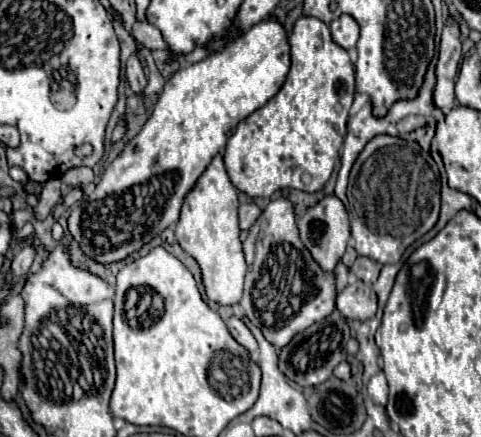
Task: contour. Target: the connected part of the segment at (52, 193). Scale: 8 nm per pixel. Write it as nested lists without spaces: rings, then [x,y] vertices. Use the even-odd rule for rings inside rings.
[[[59,178],[47,180],[43,190],[41,190],[41,196],[39,196],[37,218],[45,220],[49,216],[49,212],[51,212],[51,208],[61,200],[61,196],[63,196],[63,182]]]

